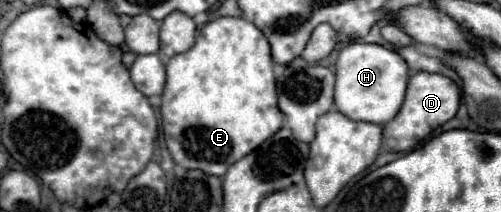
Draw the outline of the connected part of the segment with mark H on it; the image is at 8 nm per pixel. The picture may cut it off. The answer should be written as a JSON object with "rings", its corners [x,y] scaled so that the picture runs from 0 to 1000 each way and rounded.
{"rings":[[[703,198],[679,236],[667,321],[671,321],[667,491],[671,519],[679,519],[687,547],[766,594],[794,538],[814,396],[814,311],[794,245],[774,236],[758,208]]]}

